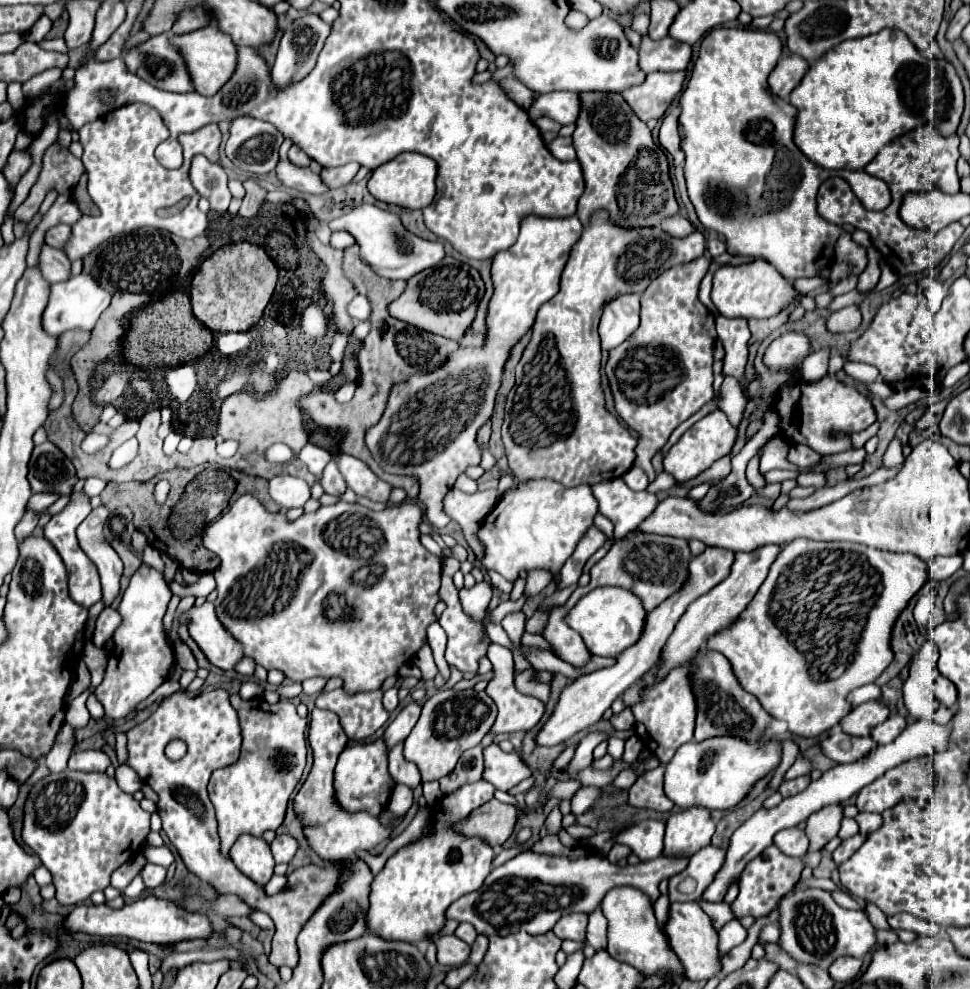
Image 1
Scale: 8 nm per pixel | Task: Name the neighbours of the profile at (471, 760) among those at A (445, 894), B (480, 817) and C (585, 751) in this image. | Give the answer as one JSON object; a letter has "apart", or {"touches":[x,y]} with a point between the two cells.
{"A":{"touches":[462,787]},"B":"apart","C":"apart"}

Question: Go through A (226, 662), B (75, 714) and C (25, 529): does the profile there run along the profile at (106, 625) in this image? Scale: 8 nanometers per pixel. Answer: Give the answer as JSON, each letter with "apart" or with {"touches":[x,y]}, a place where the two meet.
{"A":"apart","B":"apart","C":"apart"}

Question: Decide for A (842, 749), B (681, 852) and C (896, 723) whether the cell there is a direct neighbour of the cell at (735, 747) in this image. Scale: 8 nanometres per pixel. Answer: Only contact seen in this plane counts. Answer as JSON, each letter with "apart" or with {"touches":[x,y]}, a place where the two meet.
{"A":"apart","B":{"touches":[698,806]},"C":"apart"}

